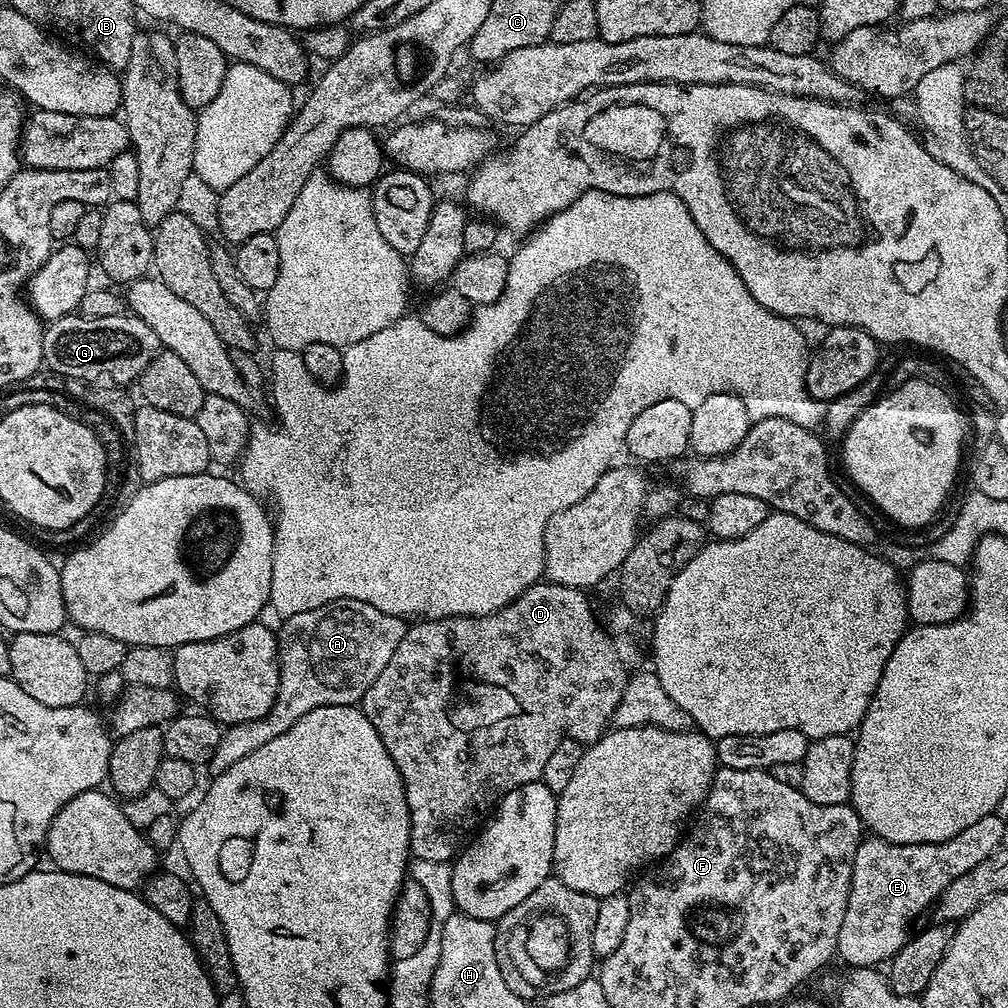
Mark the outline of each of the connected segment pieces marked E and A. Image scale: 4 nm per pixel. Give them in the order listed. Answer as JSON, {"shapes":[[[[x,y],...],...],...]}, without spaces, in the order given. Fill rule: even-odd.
{"shapes":[[[[993,814],[974,822],[974,826],[962,830],[962,834],[937,844],[891,844],[873,835],[861,839],[858,854],[854,854],[854,874],[850,884],[846,918],[842,918],[842,930],[838,932],[836,951],[839,959],[844,959],[852,968],[887,965],[908,940],[908,927],[911,926],[912,920],[918,919],[927,908],[929,911],[935,905],[936,899],[956,878],[962,878],[962,874],[974,870],[978,862],[994,855],[1002,842],[1005,830],[1005,817]]],[[[336,600],[333,604],[323,604],[314,610],[306,610],[302,614],[289,616],[281,624],[284,625],[282,625],[281,628],[278,628],[280,685],[278,686],[278,694],[274,698],[274,706],[270,706],[268,713],[257,720],[250,720],[248,722],[242,722],[241,724],[230,724],[221,731],[218,750],[214,750],[214,754],[210,757],[206,765],[207,771],[212,771],[211,775],[213,777],[221,776],[227,768],[234,766],[234,762],[242,762],[242,758],[246,758],[246,754],[250,754],[254,750],[260,749],[263,744],[270,742],[273,738],[278,738],[278,734],[286,734],[286,730],[290,730],[290,726],[294,726],[294,722],[298,722],[298,718],[302,718],[302,714],[310,714],[310,710],[318,710],[318,706],[342,706],[343,704],[359,705],[364,699],[366,690],[370,690],[374,678],[378,678],[378,674],[382,674],[382,670],[386,670],[386,662],[390,662],[390,658],[394,658],[394,650],[398,650],[398,642],[402,642],[402,638],[408,633],[409,629],[409,625],[405,623],[401,617],[391,616],[382,610],[378,610],[374,606],[370,606],[366,602],[358,602],[357,600]]]]}

